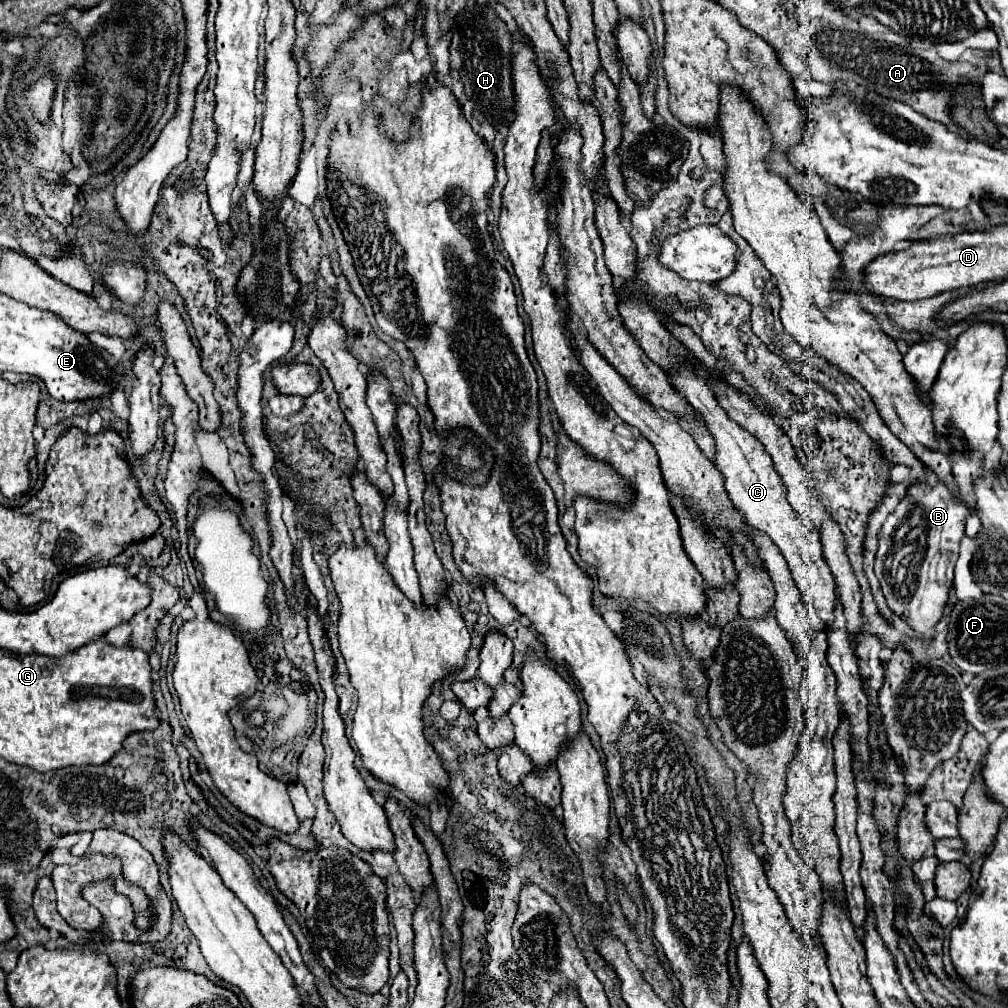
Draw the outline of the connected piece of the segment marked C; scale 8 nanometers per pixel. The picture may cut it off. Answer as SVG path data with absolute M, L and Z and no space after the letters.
M677 374L677 378L671 378L675 390L685 396L685 400L705 418L711 434L717 442L717 470L725 478L725 488L729 492L729 498L737 512L743 514L745 522L767 534L771 542L781 550L789 564L789 572L803 594L807 602L813 604L817 616L823 620L825 628L833 624L833 608L835 608L835 586L833 576L829 574L829 568L825 566L823 554L821 554L821 542L819 534L807 526L801 524L797 512L785 502L785 488L781 486L781 478L777 478L777 472L773 472L771 458L761 450L761 444L743 430L737 422L729 420L725 410L717 406L717 400L713 398L713 390L701 378L693 378L693 374Z

